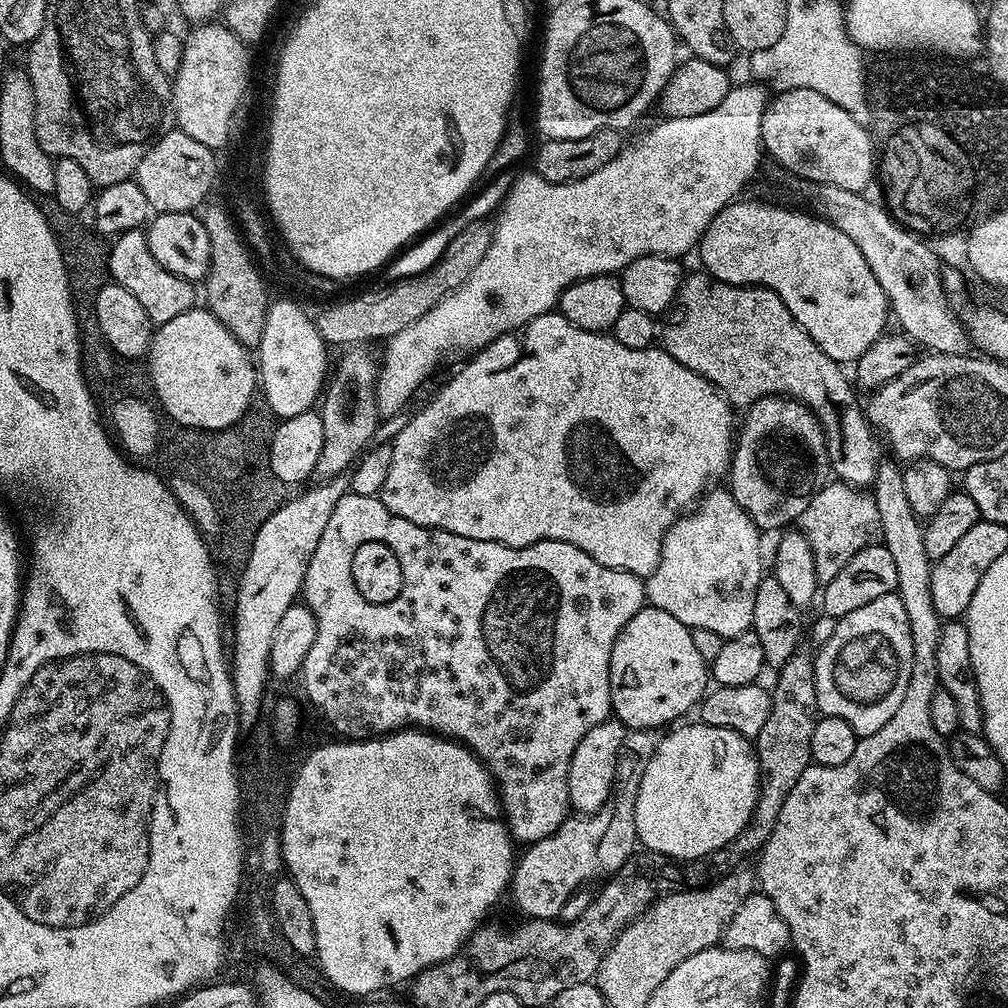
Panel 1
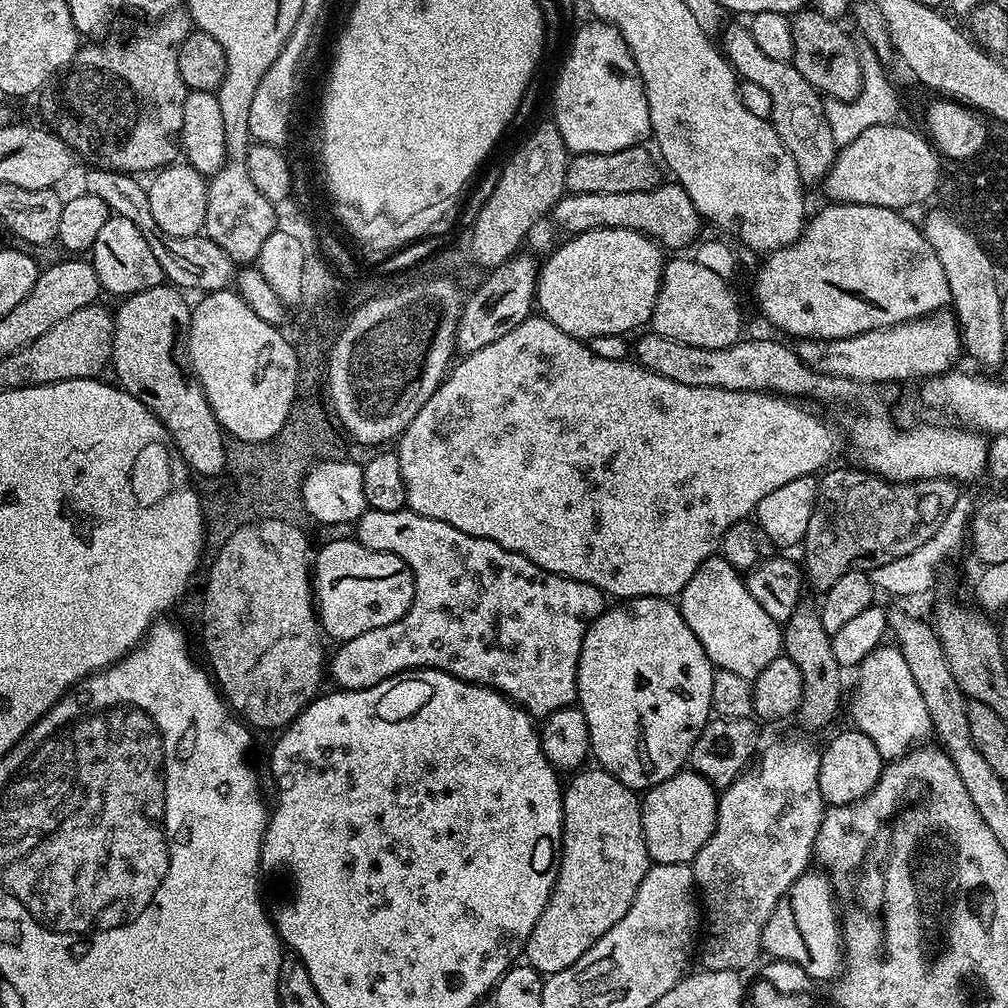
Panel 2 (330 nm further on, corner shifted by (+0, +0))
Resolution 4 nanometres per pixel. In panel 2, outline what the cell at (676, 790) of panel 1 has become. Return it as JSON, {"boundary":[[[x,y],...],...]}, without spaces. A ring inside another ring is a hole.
{"boundary":[[[682,770],[666,782],[643,793],[640,813],[646,838],[648,859],[652,864],[691,865],[698,850],[706,846],[716,830],[717,789],[695,770]]]}

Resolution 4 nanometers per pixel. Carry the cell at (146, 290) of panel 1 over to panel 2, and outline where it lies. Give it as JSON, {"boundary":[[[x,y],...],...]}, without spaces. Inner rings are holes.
{"boundary":[[[115,214],[109,215],[106,226],[102,226],[98,238],[94,238],[90,249],[90,259],[98,274],[98,282],[105,293],[113,292],[119,298],[127,298],[142,290],[161,287],[166,277],[158,258],[154,258],[154,250],[146,242],[146,238],[126,218]]]}

